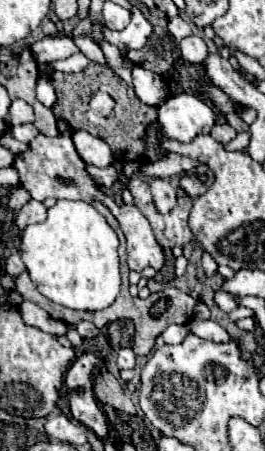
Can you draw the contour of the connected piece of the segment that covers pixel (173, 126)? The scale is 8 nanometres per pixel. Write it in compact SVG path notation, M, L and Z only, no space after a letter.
M192 94L170 96L162 106L158 106L162 134L170 140L192 142L198 134L208 134L214 126L214 120L214 110Z

